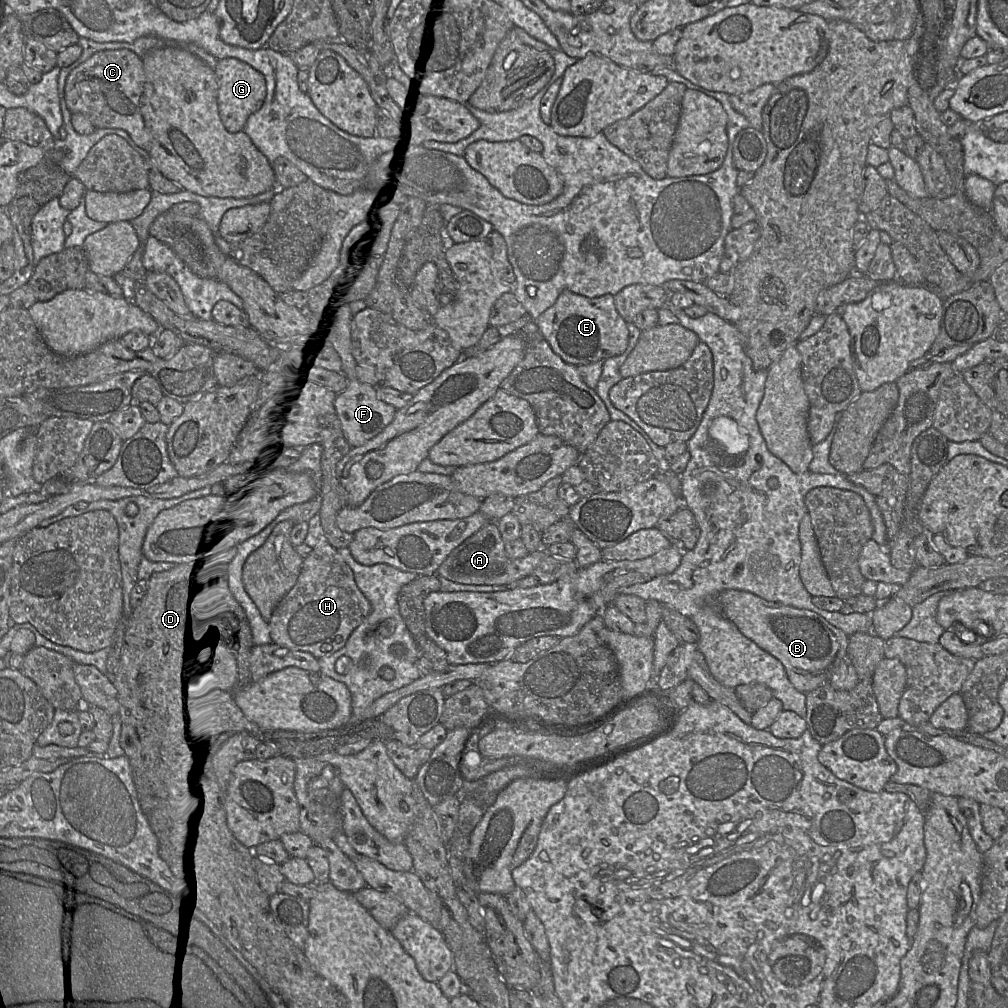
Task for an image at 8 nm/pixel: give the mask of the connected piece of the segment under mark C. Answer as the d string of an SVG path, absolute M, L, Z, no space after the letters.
M128 49L94 53L67 76L64 97L69 111L84 114L97 129L120 128L149 152L151 139L141 113L144 69L142 58Z

